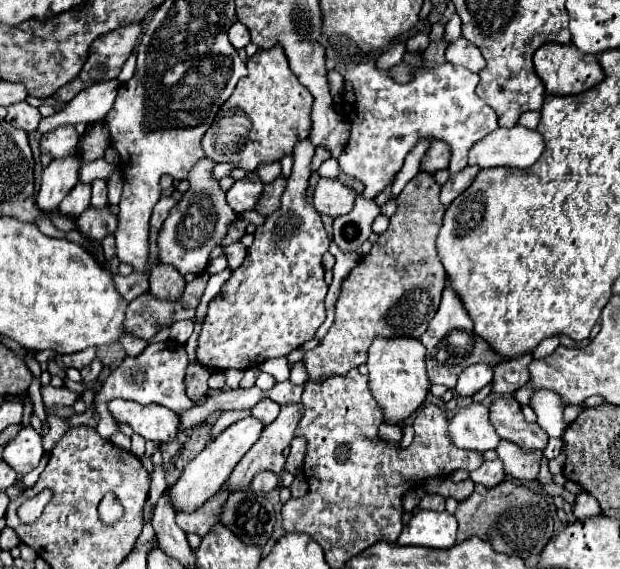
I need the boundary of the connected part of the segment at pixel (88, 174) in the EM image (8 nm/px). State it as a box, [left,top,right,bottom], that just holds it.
[79,158,116,184]

